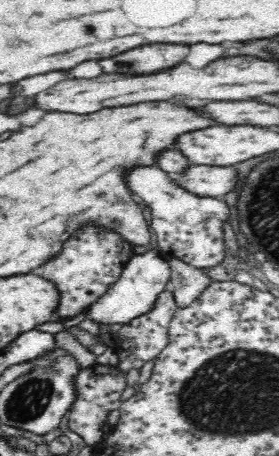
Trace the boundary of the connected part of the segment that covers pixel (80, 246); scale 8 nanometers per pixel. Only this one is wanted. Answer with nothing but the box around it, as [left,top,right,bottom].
[34,225,136,323]

